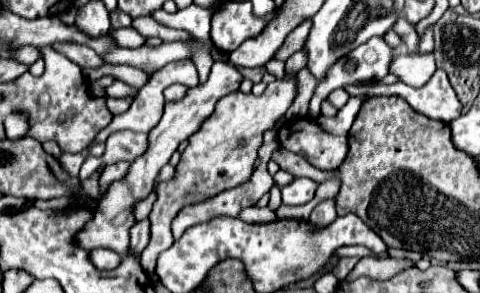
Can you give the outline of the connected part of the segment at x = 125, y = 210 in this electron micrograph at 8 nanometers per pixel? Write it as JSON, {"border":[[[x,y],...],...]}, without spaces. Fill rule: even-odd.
{"border":[[[215,62],[209,74],[209,80],[205,84],[199,84],[195,88],[187,90],[187,96],[179,102],[169,102],[165,104],[165,114],[161,118],[161,122],[149,132],[149,146],[147,150],[137,156],[127,174],[121,180],[115,180],[109,184],[107,192],[103,194],[101,202],[97,204],[97,210],[93,214],[93,218],[75,234],[75,244],[83,250],[93,250],[93,248],[111,248],[115,252],[119,252],[121,256],[129,254],[129,230],[135,224],[135,204],[143,198],[149,196],[149,192],[155,186],[155,178],[159,174],[159,170],[169,162],[169,158],[173,156],[173,152],[177,150],[177,146],[187,140],[193,132],[199,130],[199,126],[207,120],[207,116],[211,116],[211,112],[215,110],[215,104],[219,98],[227,96],[229,92],[235,92],[241,84],[243,76],[237,72],[237,68],[229,62]]]}

